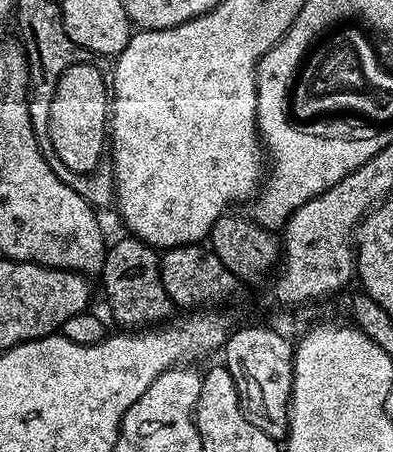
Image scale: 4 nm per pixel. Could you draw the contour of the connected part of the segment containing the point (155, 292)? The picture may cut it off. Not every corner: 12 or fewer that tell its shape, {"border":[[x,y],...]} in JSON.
{"border":[[106,248],[99,280],[121,327],[170,320],[158,250]]}

